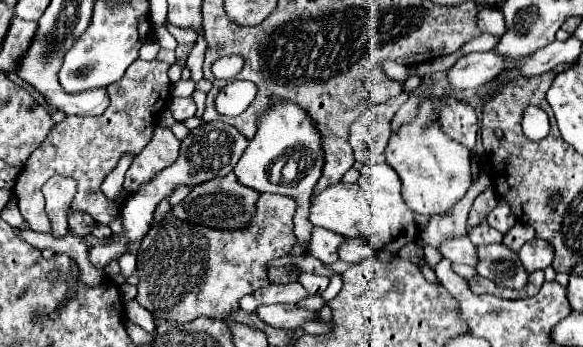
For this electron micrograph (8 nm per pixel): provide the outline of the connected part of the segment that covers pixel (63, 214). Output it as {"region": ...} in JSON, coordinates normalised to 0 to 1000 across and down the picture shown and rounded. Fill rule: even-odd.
{"region":[[[94,504],[72,539],[77,565],[77,605],[87,634],[87,674],[111,686],[118,674],[115,599],[130,559],[132,524],[125,513]]]}

